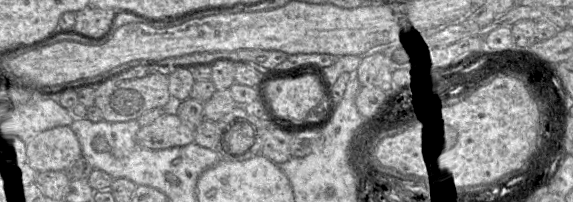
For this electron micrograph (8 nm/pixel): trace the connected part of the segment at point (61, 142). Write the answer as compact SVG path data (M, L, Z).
M57 126L24 140L24 161L39 172L65 171L81 156L78 138L68 126Z

